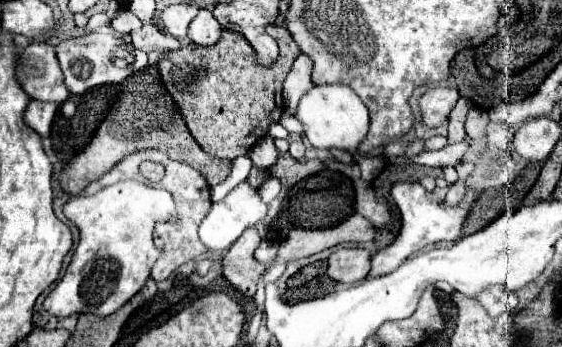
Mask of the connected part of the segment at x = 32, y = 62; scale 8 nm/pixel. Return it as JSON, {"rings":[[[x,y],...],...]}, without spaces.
{"rings":[[[32,42],[18,58],[16,78],[26,94],[40,102],[62,104],[70,92],[64,86],[62,70],[56,60],[54,46]]]}

